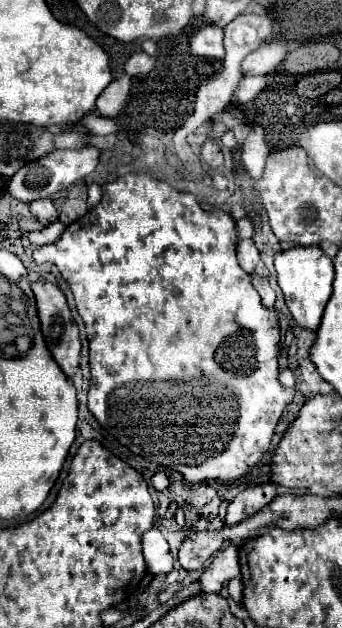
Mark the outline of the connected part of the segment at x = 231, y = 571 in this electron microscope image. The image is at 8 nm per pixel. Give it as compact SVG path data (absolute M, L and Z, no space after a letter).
M230 545L224 551L218 551L212 563L200 575L200 593L220 593L222 585L234 577L240 577L238 565L238 547Z

